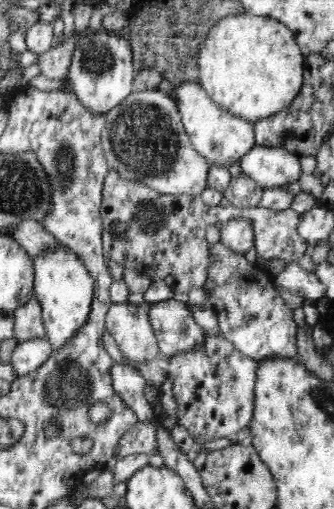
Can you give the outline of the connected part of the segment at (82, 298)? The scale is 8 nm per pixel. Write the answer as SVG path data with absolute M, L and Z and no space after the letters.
M65 245L47 252L41 258L33 258L35 263L35 297L41 301L42 317L46 338L54 350L63 350L78 332L87 324L94 299L94 281L88 269Z

